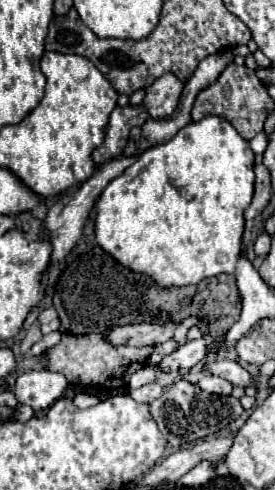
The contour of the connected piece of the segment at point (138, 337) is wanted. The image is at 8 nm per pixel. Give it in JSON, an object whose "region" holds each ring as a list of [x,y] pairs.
{"region":[[[131,324],[131,326],[121,326],[113,328],[105,334],[105,340],[115,346],[157,346],[173,338],[175,324],[169,326],[155,326],[155,324]]]}

